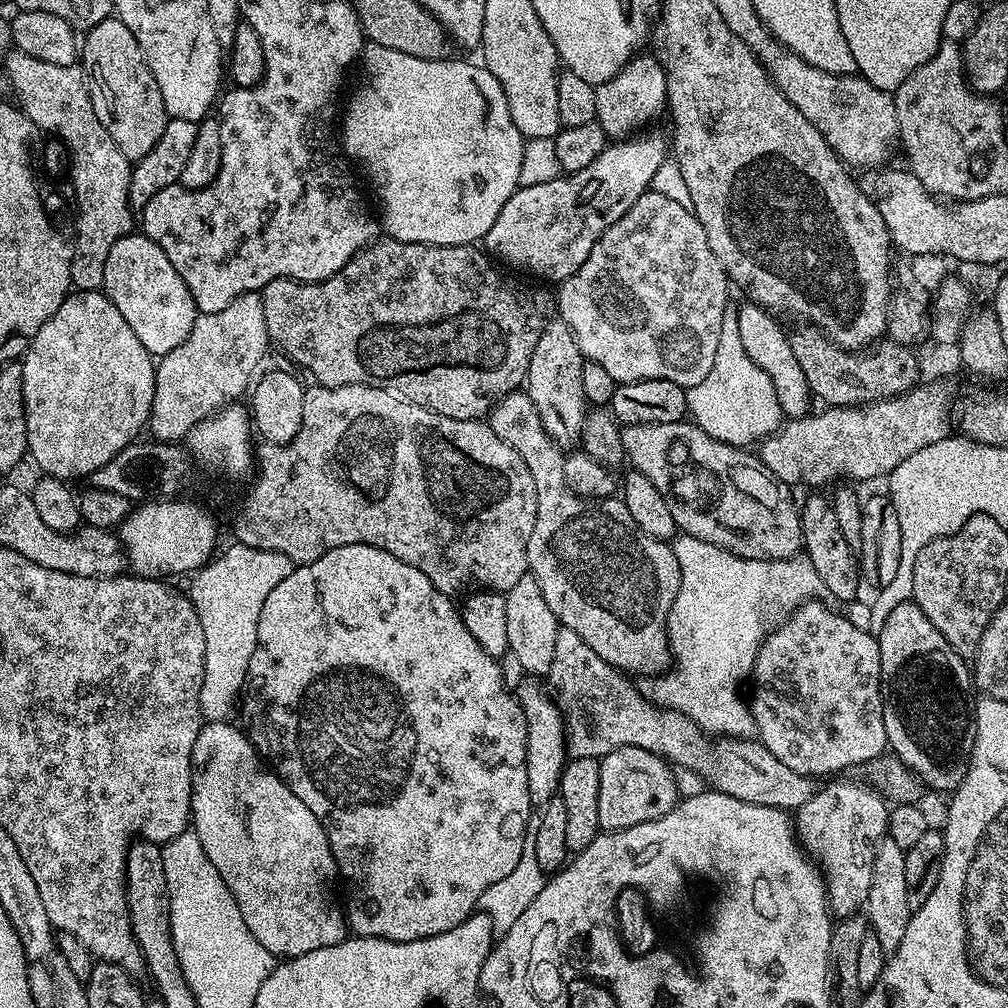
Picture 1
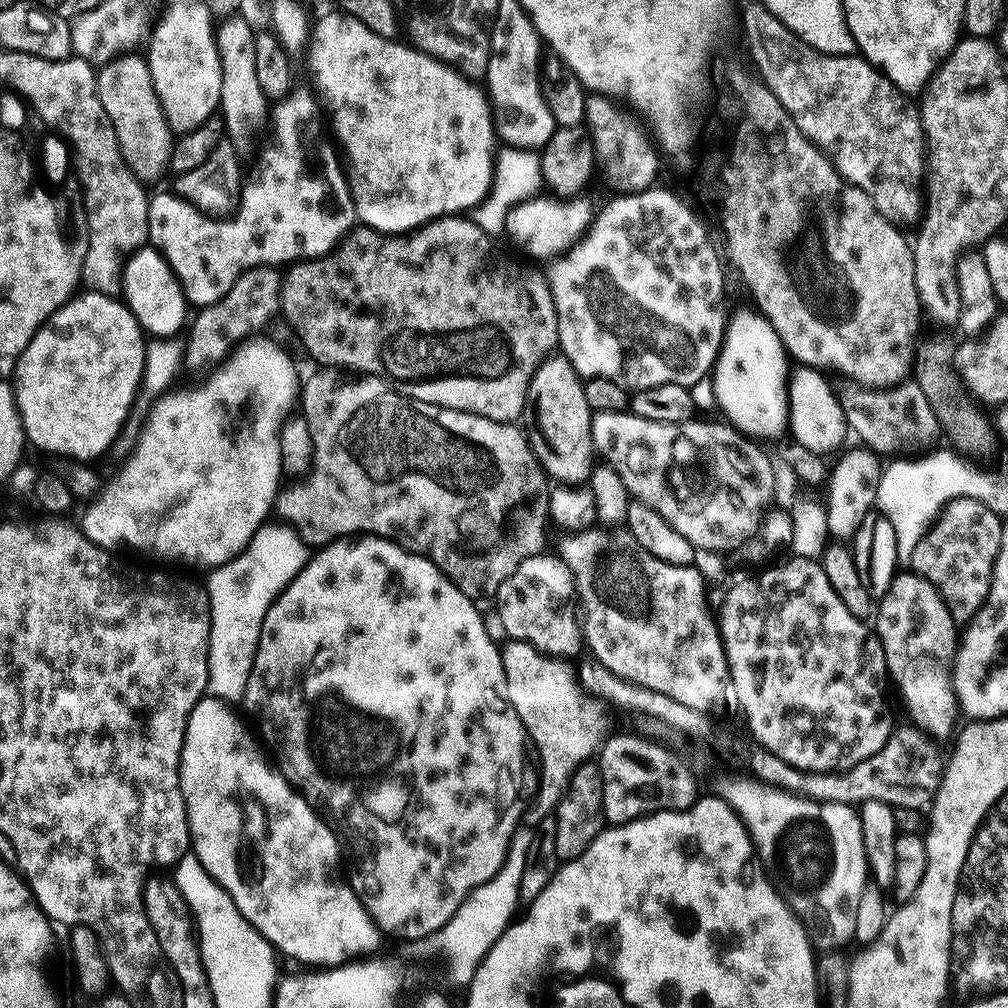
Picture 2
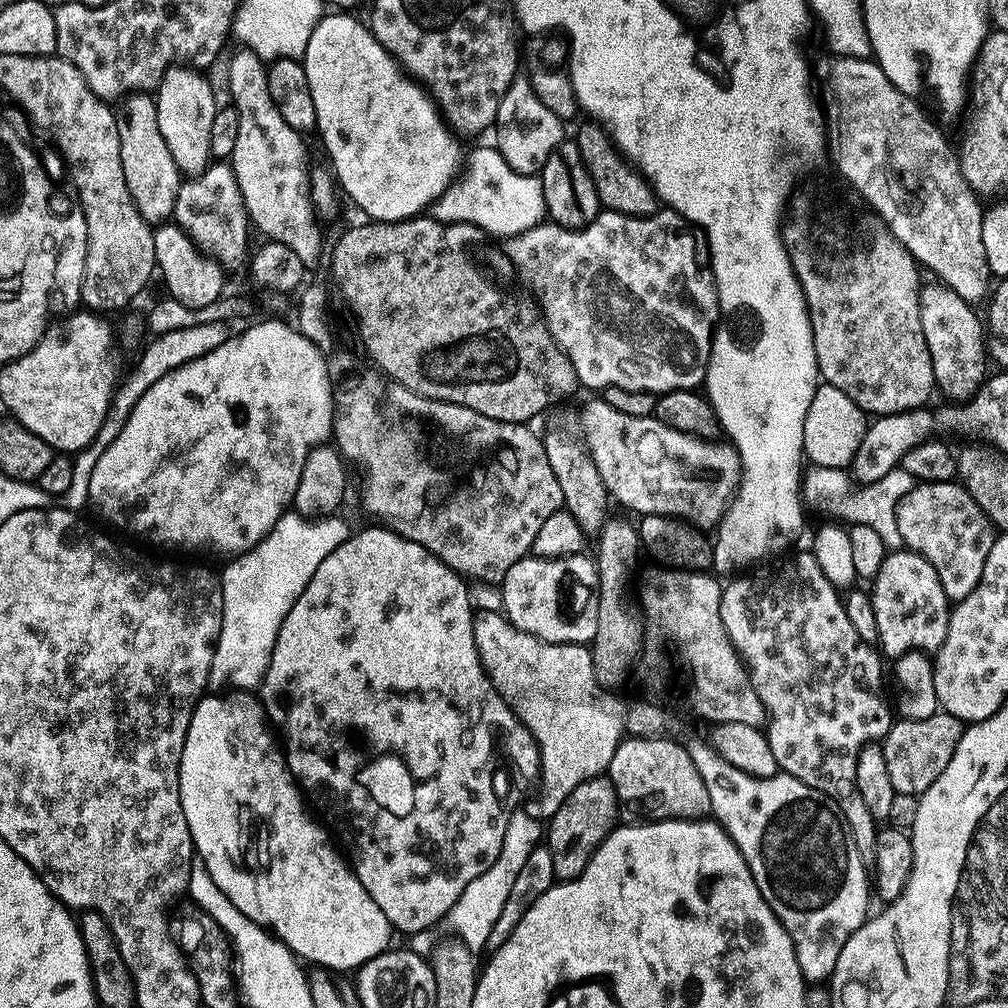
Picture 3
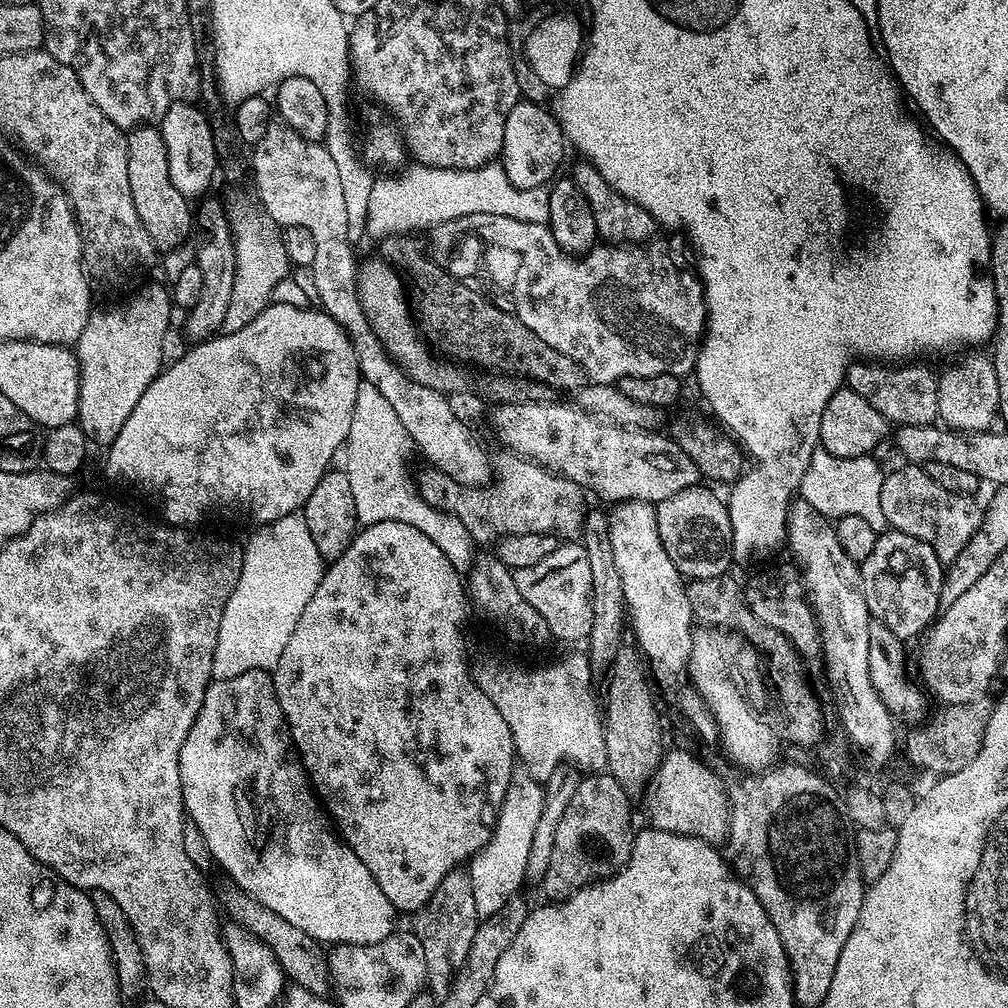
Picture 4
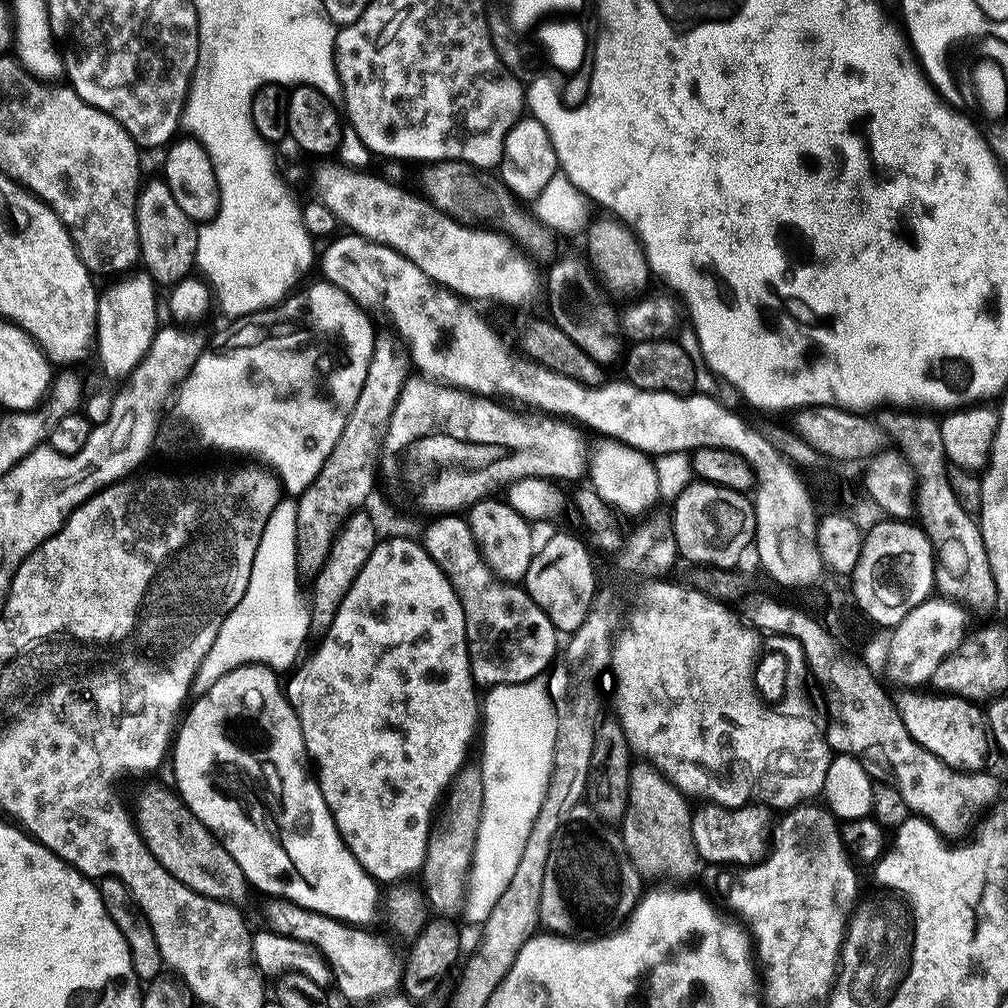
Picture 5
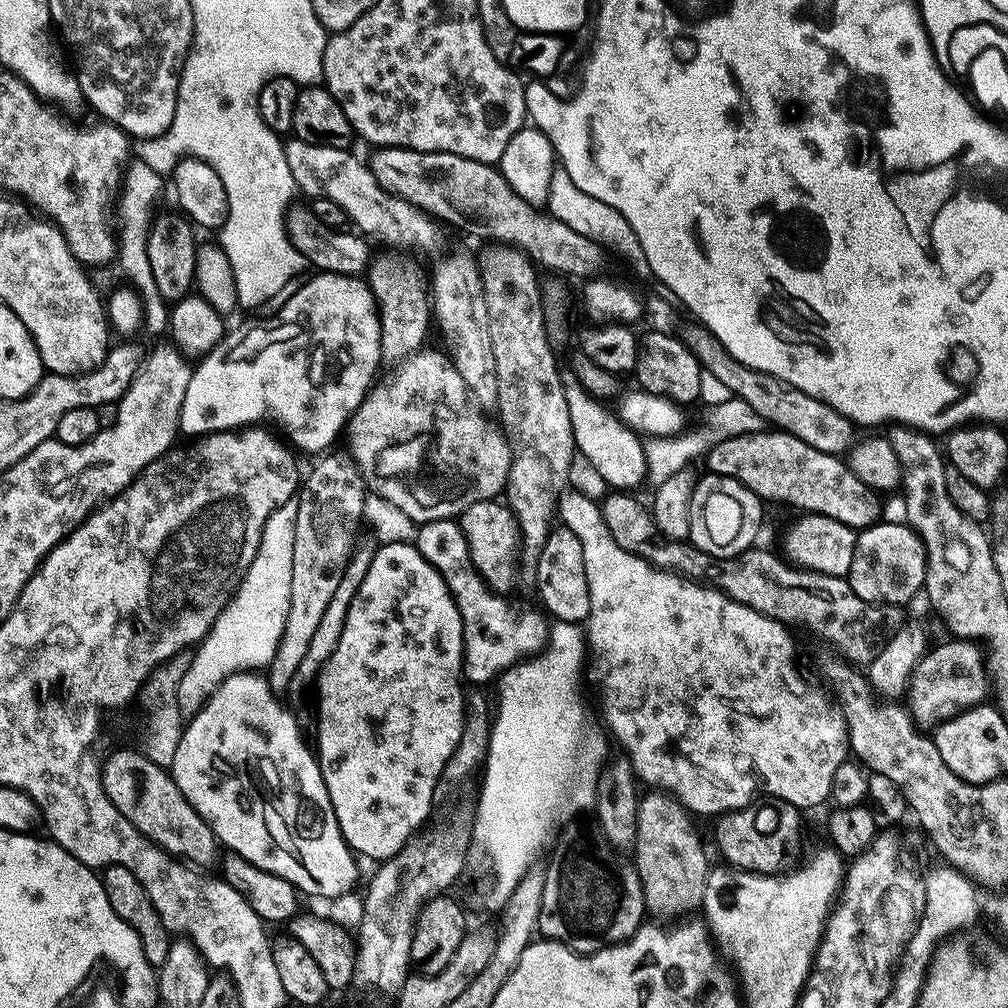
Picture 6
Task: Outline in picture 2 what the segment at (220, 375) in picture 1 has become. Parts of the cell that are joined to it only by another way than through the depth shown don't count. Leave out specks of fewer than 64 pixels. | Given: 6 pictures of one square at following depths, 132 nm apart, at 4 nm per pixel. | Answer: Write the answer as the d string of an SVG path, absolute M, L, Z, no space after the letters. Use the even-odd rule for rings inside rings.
M260 265L242 273L226 295L210 307L199 309L190 330L190 340L185 343L185 363L189 366L202 366L211 362L223 361L234 344L255 335L262 326L280 309L280 290L283 275L271 265Z

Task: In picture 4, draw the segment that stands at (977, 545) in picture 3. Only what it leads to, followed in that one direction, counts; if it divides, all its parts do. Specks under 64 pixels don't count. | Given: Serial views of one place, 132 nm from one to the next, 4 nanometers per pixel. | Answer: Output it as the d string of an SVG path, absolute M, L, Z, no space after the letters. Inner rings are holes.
M903 467L887 473L880 486L884 519L895 531L905 532L929 544L934 554L938 554L940 563L949 566L978 530L981 505L976 505L975 499L950 494L950 490L943 489L938 482L934 482L923 467Z

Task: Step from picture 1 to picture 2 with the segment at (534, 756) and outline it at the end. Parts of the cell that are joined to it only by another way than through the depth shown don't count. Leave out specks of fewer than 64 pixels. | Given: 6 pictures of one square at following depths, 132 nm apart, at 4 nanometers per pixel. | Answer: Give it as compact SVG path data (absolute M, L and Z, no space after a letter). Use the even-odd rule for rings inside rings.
M509 639L508 645L500 648L500 658L504 667L504 687L502 689L508 698L508 703L518 714L518 718L524 723L524 731L527 739L536 743L536 752L540 755L540 789L536 792L536 801L529 803L522 813L522 824L525 828L535 829L542 818L553 815L556 804L562 798L562 794L568 789L570 778L578 766L589 763L599 753L601 744L609 735L608 712L605 701L598 696L592 696L580 684L578 672L571 668L567 659L559 656L548 656L524 640Z

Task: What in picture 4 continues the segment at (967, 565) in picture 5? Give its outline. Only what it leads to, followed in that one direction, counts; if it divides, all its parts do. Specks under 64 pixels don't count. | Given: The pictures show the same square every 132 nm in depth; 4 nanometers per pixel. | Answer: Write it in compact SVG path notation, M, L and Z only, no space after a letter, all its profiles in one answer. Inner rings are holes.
M856 362L848 369L846 384L858 394L867 397L870 406L874 406L889 425L935 425L940 415L936 397L937 377L932 377L928 368L904 367L908 366L869 366L864 362Z

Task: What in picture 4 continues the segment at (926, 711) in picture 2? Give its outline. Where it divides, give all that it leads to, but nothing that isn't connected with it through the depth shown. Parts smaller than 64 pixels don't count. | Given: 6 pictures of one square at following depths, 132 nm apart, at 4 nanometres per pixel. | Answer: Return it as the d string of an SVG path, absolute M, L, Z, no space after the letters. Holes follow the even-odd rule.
M881 531L859 570L871 619L882 622L895 636L919 637L936 619L946 568L926 542L905 532Z

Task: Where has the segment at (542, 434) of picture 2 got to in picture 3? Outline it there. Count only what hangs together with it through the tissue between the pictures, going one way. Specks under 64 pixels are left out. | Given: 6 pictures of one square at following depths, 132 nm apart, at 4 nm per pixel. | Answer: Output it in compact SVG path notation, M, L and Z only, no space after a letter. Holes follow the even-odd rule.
M564 432L543 433L546 458L550 458L550 470L554 470L554 478L558 478L558 486L562 486L564 508L574 518L585 537L599 537L604 528L605 520L609 519L608 504L610 497L606 486L602 482L602 474L594 466L591 456L588 455L583 443Z

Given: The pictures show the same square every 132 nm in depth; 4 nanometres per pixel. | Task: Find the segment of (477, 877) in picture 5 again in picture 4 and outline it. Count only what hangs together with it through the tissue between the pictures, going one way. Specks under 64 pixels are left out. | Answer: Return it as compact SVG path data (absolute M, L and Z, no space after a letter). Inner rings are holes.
M522 774L505 790L496 825L491 825L487 843L470 860L477 917L483 918L502 910L505 902L521 891L520 884L525 883L526 857L530 854L530 838L534 838L534 826L538 826L543 805L541 781L533 780L528 774Z

